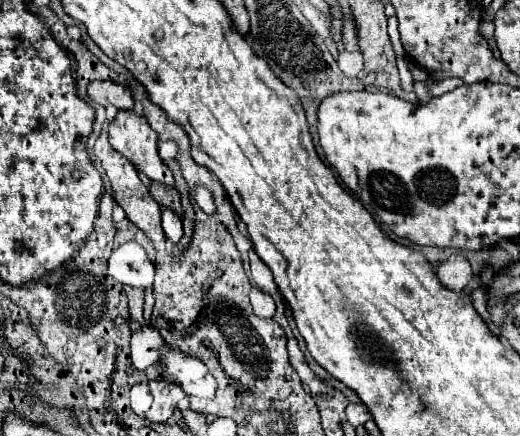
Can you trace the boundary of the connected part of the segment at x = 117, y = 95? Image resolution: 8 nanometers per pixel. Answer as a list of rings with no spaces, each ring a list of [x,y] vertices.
[[[94,81],[88,85],[88,97],[96,101],[98,105],[106,107],[108,103],[114,105],[116,109],[132,109],[134,99],[132,93],[126,85],[114,83],[114,81]]]

